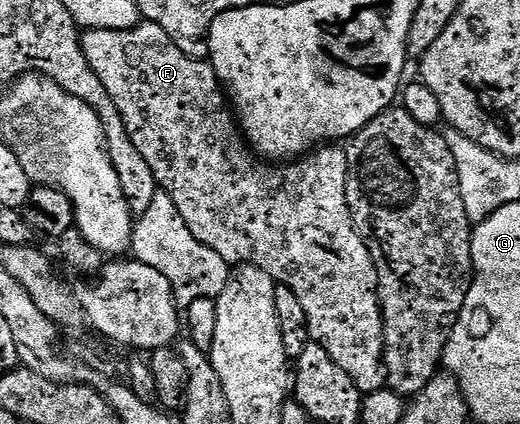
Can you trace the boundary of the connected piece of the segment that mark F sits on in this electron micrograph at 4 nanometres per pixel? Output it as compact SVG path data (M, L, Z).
M150 21L138 23L134 29L87 29L81 33L81 50L87 63L91 63L91 71L95 71L95 75L99 75L99 83L103 83L103 87L107 87L107 95L111 95L111 99L123 119L123 127L127 127L127 135L131 135L131 143L135 143L135 147L139 147L139 155L143 155L143 159L147 159L147 167L151 167L158 186L168 193L175 203L175 207L179 207L179 215L183 215L187 227L191 227L191 235L195 235L195 239L199 239L199 243L211 247L211 251L218 253L223 260L229 262L230 266L254 265L267 271L267 275L271 275L271 279L277 282L278 286L289 288L303 307L305 325L307 330L309 329L310 335L313 336L310 337L312 344L321 345L323 351L327 351L327 355L331 355L331 359L357 384L357 388L361 390L362 394L377 393L386 388L385 328L381 314L381 298L377 291L377 265L373 261L372 248L361 236L358 226L353 224L353 216L347 203L348 152L344 148L321 147L292 163L270 163L268 160L262 159L247 144L238 122L235 120L234 110L227 100L226 90L223 88L221 80L218 79L212 64L205 59L200 61L197 57L188 57L181 49L184 48L174 41L167 31L163 31L163 27Z

